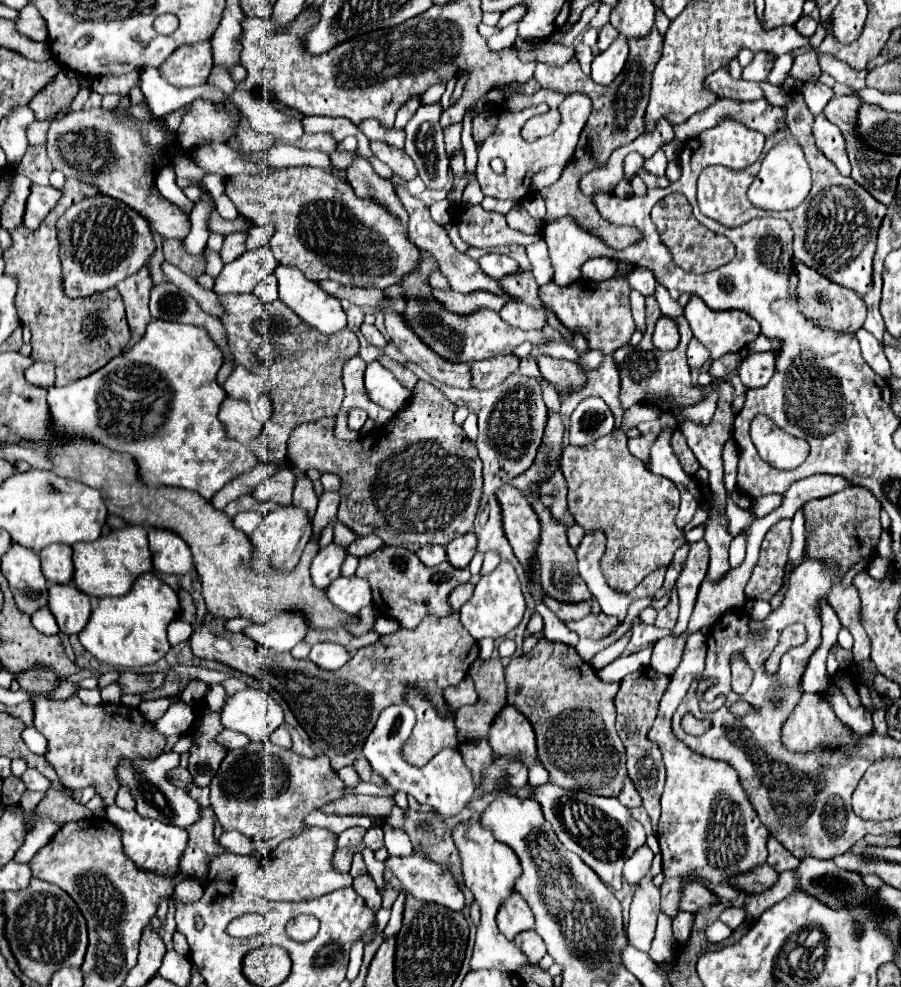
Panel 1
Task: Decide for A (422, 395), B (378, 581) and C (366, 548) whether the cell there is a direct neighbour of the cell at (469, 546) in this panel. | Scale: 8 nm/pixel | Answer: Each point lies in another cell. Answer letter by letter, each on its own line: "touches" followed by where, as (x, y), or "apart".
A: touches (457, 536)
B: touches (455, 566)
C: apart

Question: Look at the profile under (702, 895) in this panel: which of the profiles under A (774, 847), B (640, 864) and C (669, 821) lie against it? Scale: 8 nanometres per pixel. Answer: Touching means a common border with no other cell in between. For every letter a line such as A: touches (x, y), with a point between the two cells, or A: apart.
A: apart
B: apart
C: touches (681, 896)

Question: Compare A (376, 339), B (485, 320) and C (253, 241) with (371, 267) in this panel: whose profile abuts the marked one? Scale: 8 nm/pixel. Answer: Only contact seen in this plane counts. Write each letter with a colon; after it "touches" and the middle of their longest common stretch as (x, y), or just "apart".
A: apart
B: touches (412, 270)
C: touches (265, 225)

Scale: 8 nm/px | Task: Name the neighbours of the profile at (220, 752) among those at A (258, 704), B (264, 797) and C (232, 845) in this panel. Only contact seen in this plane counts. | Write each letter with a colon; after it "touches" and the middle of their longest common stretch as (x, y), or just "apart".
A: touches (220, 720)
B: touches (218, 768)
C: apart

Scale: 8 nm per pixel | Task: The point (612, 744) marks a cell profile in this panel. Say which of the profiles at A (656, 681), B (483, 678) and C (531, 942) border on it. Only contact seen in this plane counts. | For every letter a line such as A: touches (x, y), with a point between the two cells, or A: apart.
A: touches (617, 731)
B: touches (506, 685)
C: apart

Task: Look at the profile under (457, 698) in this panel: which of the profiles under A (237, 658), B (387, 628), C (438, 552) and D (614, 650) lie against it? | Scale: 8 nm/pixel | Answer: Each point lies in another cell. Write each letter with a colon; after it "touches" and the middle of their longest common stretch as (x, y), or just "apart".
A: touches (451, 686)
B: apart
C: apart
D: apart

